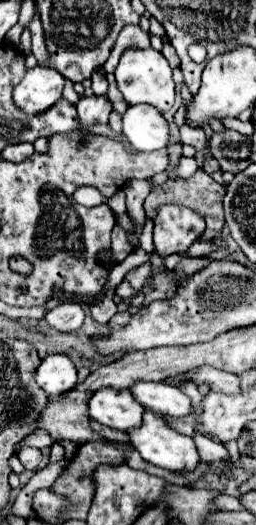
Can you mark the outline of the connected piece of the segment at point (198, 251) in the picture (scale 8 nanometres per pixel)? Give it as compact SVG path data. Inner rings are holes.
M209 241L209 243L195 243L191 245L191 249L187 251L187 257L203 257L205 253L209 253L215 247L223 247L223 241Z

